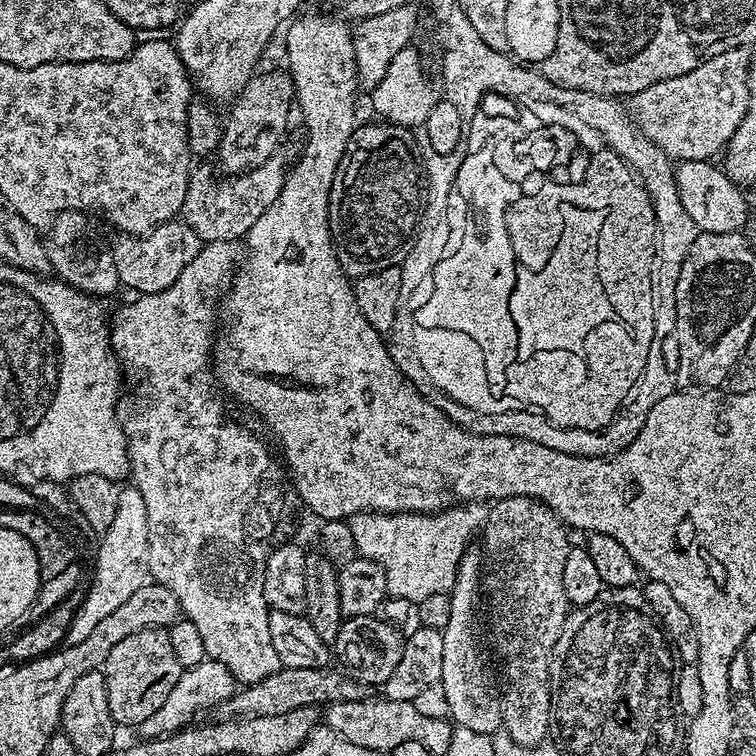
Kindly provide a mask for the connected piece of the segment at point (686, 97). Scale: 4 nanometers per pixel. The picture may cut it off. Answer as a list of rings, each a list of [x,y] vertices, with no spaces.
[[[731,48],[666,82],[654,82],[630,97],[636,128],[673,161],[712,160],[728,147],[738,122],[748,109],[748,71],[751,51]]]

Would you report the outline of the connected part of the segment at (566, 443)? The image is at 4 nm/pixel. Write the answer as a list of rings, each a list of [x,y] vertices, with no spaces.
[[[654,342],[650,346],[646,366],[642,370],[641,377],[634,382],[633,388],[625,398],[624,404],[621,405],[616,417],[605,426],[603,431],[586,431],[584,429],[552,426],[549,427],[546,443],[554,450],[574,454],[575,456],[613,456],[614,453],[621,452],[623,448],[630,446],[630,442],[634,442],[634,438],[638,438],[638,430],[642,430],[650,410],[654,410],[654,406],[658,406],[658,402],[662,402],[662,398],[666,398],[670,393],[677,391],[677,388],[678,384],[672,377],[667,362],[664,361],[664,352],[660,349],[660,344]]]

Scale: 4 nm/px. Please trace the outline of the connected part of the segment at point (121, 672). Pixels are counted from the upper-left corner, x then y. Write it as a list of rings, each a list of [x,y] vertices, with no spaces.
[[[162,628],[138,630],[138,634],[130,634],[130,638],[122,638],[114,650],[104,659],[102,665],[106,682],[106,702],[110,702],[110,714],[117,725],[132,724],[139,726],[170,698],[170,690],[174,690],[174,682],[178,682],[181,666],[178,654],[174,654],[174,646],[170,646],[167,631]]]

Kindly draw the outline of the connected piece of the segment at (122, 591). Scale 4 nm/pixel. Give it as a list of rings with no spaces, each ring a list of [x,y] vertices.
[[[135,486],[121,487],[119,489],[118,508],[114,510],[114,520],[99,537],[100,549],[96,552],[96,573],[92,576],[92,585],[79,601],[74,618],[70,622],[68,631],[68,644],[82,642],[87,638],[134,590],[138,590],[146,583],[148,576],[148,527],[146,526],[146,502],[142,502],[142,494]]]

